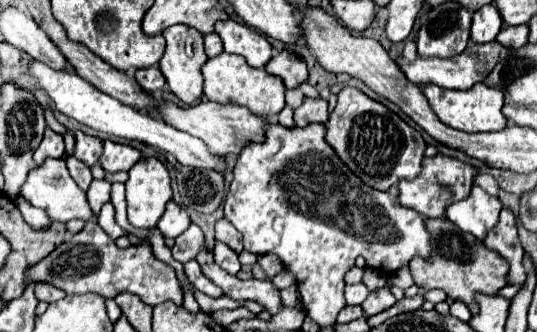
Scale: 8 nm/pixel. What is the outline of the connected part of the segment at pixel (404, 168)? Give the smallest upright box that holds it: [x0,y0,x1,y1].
[326,86,426,190]

